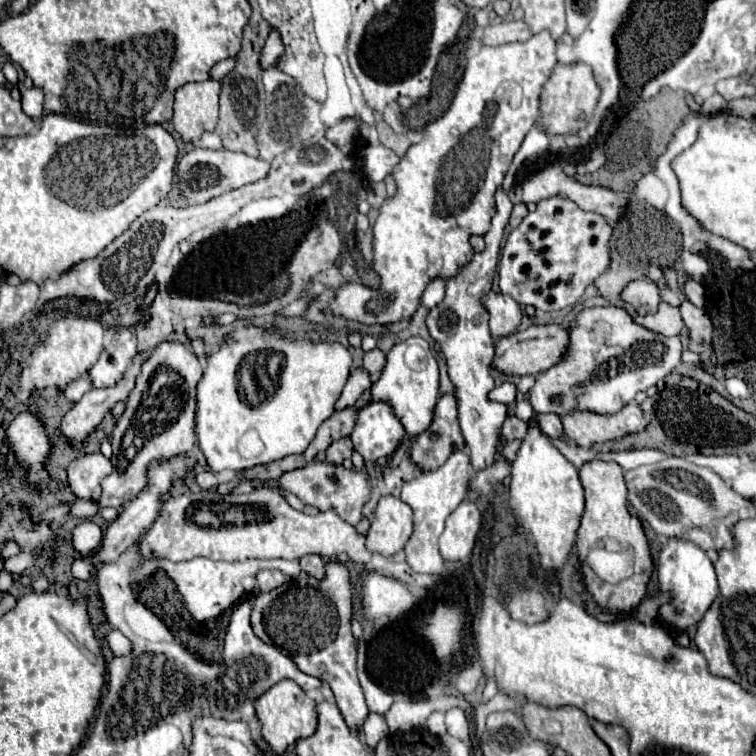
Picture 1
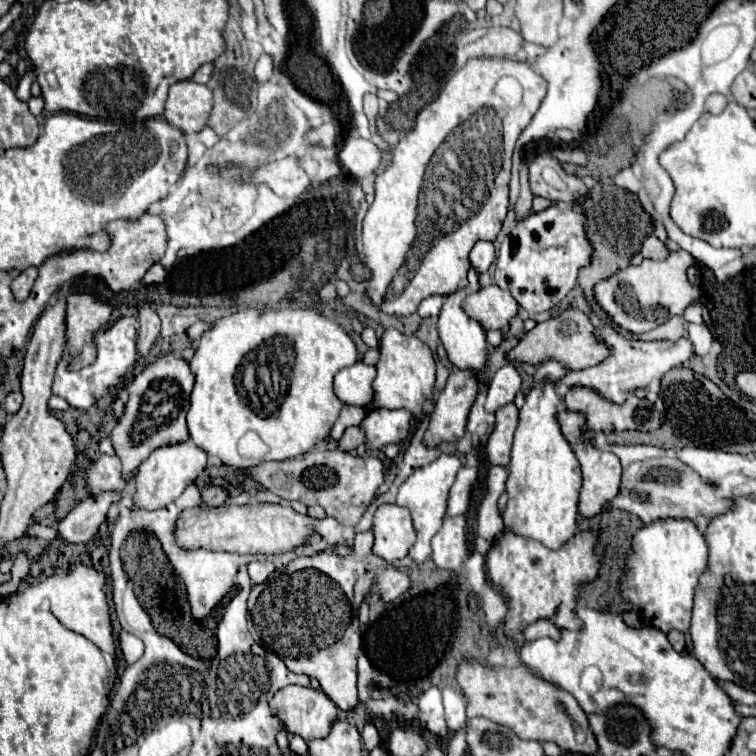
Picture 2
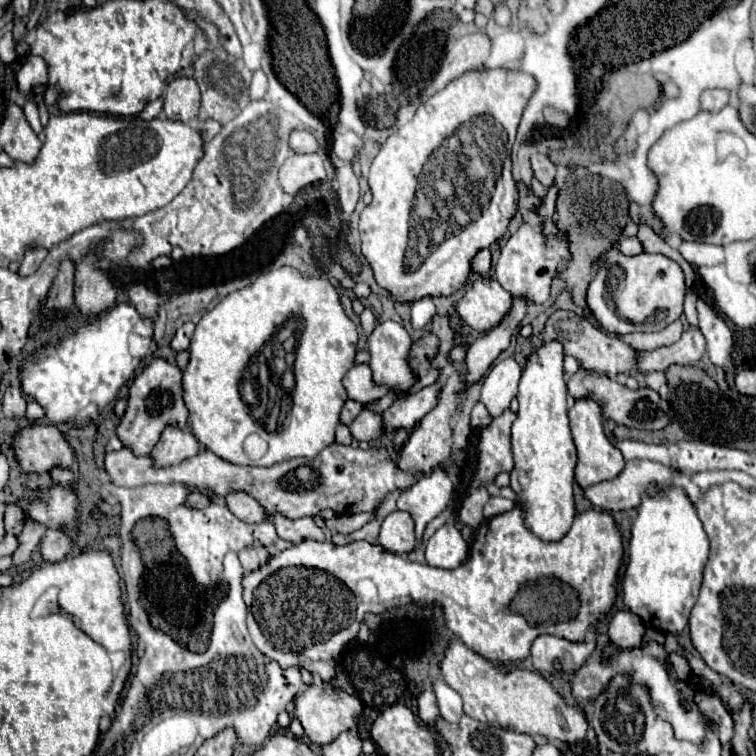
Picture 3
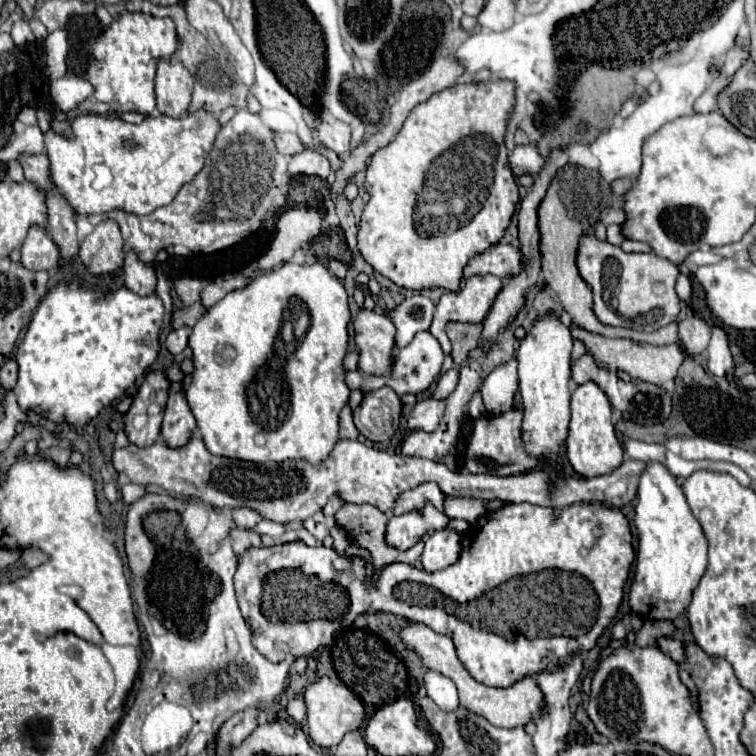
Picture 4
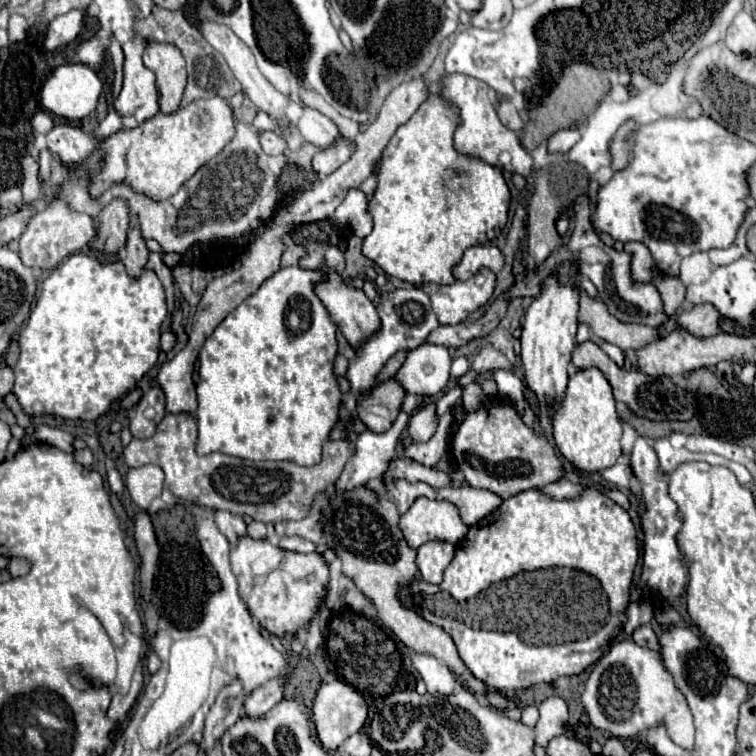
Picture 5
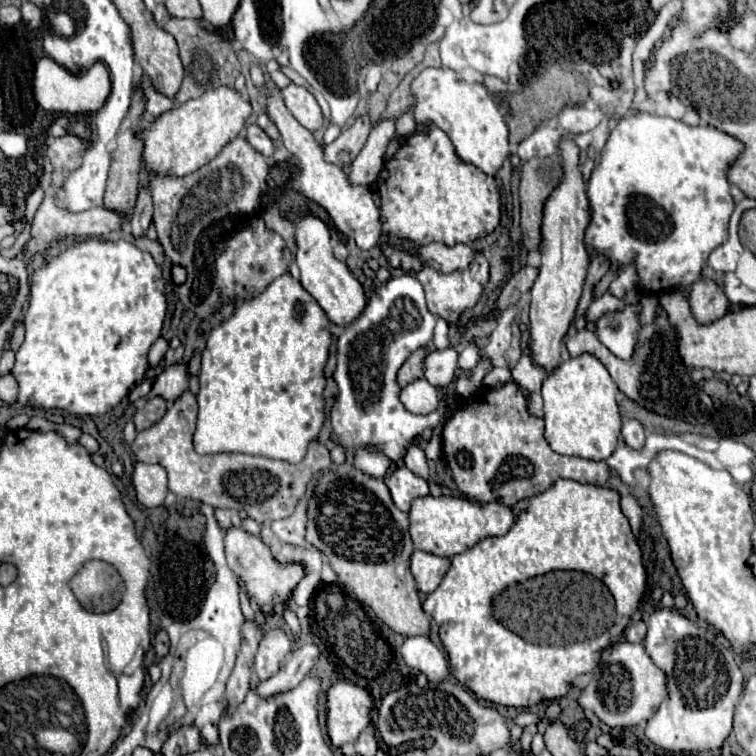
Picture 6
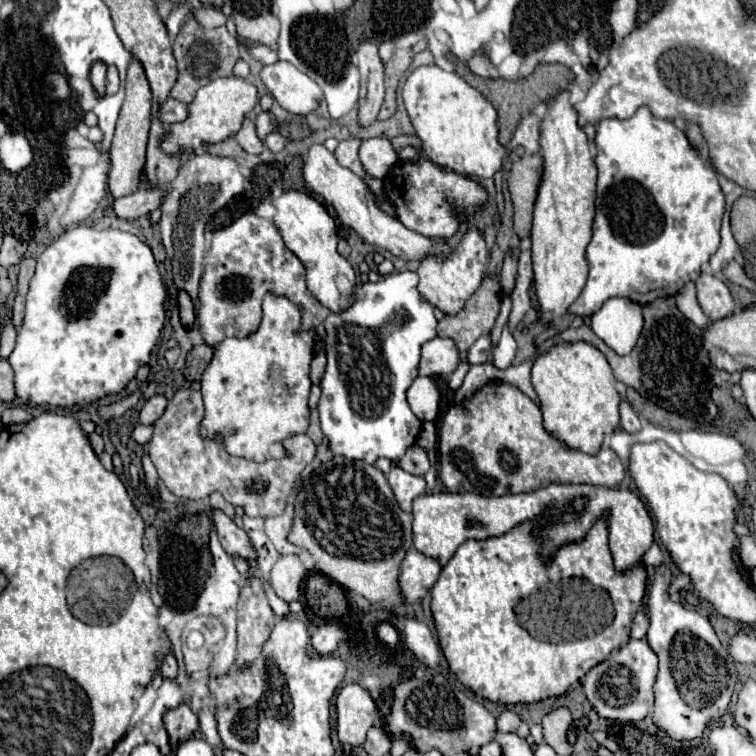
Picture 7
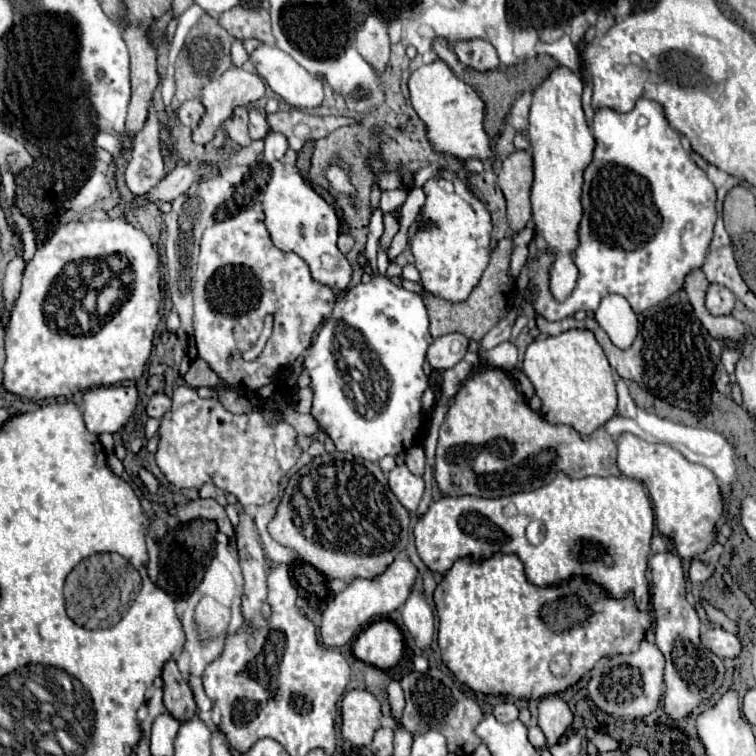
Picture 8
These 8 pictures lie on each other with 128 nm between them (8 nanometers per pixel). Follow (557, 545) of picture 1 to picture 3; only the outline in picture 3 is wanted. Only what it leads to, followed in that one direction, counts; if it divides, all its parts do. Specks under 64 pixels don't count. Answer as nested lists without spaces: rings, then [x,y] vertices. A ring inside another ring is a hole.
[[[546,342],[528,358],[518,390],[520,408],[512,424],[514,470],[510,472],[510,488],[518,496],[526,528],[544,542],[562,540],[576,518],[574,470],[578,458],[566,416],[568,394],[562,360],[564,352],[560,342]]]

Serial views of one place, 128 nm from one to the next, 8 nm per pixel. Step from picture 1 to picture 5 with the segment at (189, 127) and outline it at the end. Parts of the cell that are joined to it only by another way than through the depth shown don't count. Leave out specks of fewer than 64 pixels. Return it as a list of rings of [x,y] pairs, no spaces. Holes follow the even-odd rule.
[[[150,42],[144,50],[144,64],[156,74],[160,112],[176,112],[186,88],[186,62],[172,44]]]

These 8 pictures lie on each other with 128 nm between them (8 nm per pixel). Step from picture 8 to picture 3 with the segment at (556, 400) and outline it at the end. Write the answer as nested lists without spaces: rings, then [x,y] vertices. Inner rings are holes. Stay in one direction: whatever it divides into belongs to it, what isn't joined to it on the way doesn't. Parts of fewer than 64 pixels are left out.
[[[590,398],[576,400],[576,404],[568,410],[568,418],[570,418],[570,430],[572,430],[576,450],[578,450],[578,458],[590,458],[592,456],[592,464],[578,464],[576,466],[576,482],[578,482],[578,486],[584,490],[584,488],[588,488],[592,484],[600,484],[604,480],[614,480],[624,470],[624,458],[622,458],[620,450],[616,450],[608,442],[608,438],[604,436],[600,406]]]

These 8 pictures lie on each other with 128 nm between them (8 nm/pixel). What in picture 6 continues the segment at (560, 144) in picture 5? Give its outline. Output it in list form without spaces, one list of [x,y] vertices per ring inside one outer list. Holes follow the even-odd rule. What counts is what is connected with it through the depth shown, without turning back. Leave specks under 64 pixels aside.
[[[574,106],[574,108],[564,108],[562,110],[562,114],[558,116],[558,124],[568,134],[582,134],[582,132],[590,132],[604,118],[606,118],[606,112],[600,110],[600,108],[596,108],[592,112],[584,106]]]

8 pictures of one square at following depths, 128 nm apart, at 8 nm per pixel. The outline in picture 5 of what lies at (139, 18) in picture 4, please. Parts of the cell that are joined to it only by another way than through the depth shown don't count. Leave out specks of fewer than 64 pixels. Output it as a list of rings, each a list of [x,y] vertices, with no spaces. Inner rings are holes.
[[[132,38],[122,46],[124,50],[124,84],[112,106],[120,116],[134,116],[144,122],[158,114],[158,92],[154,84],[154,72],[142,64],[142,52],[148,40]]]

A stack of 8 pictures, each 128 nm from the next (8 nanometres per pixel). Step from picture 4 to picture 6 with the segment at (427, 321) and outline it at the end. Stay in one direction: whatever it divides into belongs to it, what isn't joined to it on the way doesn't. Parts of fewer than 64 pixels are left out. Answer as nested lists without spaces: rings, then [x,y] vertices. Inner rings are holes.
[[[404,274],[376,288],[362,316],[346,326],[346,332],[338,338],[338,366],[334,372],[338,398],[332,408],[332,428],[338,444],[346,448],[348,460],[352,458],[354,446],[374,444],[396,462],[406,452],[408,442],[426,428],[438,426],[422,424],[422,416],[410,414],[398,400],[400,388],[396,384],[398,368],[414,350],[432,342],[434,326],[436,316],[426,308],[422,284],[414,274]]]

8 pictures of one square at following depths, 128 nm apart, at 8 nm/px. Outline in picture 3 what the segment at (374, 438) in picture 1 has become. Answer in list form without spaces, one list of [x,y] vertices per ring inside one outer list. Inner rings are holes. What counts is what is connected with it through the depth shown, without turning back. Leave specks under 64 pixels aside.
[[[432,386],[422,388],[402,400],[394,400],[394,404],[382,414],[384,434],[396,432],[400,428],[404,428],[406,432],[412,432],[416,422],[436,406],[436,400],[438,400],[438,392]]]

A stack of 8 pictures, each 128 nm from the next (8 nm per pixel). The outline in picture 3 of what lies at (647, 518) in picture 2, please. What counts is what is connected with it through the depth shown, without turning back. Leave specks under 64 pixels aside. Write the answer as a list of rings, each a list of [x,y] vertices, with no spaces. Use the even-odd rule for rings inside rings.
[[[630,460],[618,478],[590,486],[584,494],[602,510],[632,510],[640,506],[642,494],[648,492],[648,488],[660,488],[660,484],[674,484],[670,466],[652,460]]]

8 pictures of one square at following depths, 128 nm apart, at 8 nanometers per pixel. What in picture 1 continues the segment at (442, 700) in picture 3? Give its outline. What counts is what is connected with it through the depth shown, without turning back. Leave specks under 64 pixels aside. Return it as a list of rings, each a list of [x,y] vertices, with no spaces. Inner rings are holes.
[[[450,708],[446,712],[446,728],[448,734],[452,734],[454,738],[460,738],[462,742],[470,742],[470,722],[462,708]]]

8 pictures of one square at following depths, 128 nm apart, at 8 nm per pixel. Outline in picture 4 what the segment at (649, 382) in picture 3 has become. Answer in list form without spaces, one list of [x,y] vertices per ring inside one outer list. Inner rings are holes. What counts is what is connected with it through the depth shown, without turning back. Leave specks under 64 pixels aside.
[[[570,326],[570,332],[572,332],[572,340],[584,342],[588,354],[592,354],[592,358],[596,360],[596,364],[600,364],[600,368],[608,368],[614,372],[622,370],[622,372],[630,374],[634,380],[642,380],[642,382],[650,382],[650,384],[658,384],[658,386],[662,386],[666,380],[672,380],[676,376],[682,360],[686,358],[678,344],[650,346],[650,344],[636,344],[634,340],[610,340],[600,334],[588,332],[584,328],[576,328],[576,326]]]

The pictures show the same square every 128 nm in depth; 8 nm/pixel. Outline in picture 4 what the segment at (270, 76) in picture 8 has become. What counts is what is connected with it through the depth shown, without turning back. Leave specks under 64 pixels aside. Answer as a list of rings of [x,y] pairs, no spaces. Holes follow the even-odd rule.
[[[338,120],[332,122],[318,122],[314,126],[314,140],[322,142],[326,148],[334,150],[336,154],[348,154],[350,152],[350,126]]]

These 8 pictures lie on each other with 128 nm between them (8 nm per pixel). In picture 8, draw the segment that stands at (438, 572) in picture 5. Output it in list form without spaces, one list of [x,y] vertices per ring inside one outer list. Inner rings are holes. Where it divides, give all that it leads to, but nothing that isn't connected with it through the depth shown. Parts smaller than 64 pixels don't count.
[[[398,556],[388,566],[388,570],[374,580],[366,580],[366,578],[354,580],[352,584],[348,584],[348,588],[344,588],[342,592],[334,594],[328,600],[326,610],[322,612],[322,624],[320,624],[322,642],[332,648],[334,646],[340,648],[348,644],[364,624],[374,620],[374,616],[384,616],[404,606],[404,600],[408,600],[408,592],[412,592],[412,588],[416,586],[416,580],[418,580],[418,568],[406,556]]]

